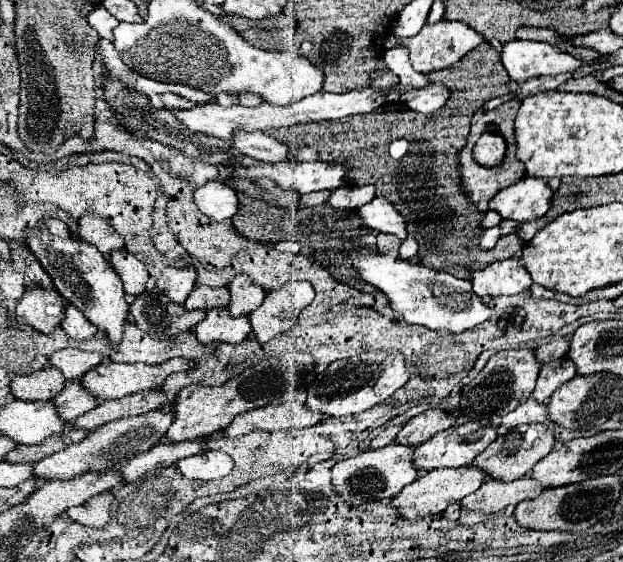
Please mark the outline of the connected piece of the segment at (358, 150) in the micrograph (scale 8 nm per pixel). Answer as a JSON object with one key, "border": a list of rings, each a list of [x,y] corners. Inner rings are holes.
{"border":[[[443,69],[439,73],[431,73],[429,83],[447,85],[451,89],[451,99],[447,101],[447,105],[443,109],[439,109],[431,115],[415,113],[405,103],[387,103],[387,105],[383,105],[371,113],[365,113],[365,115],[351,115],[347,119],[339,119],[339,121],[331,121],[331,123],[307,123],[307,125],[295,125],[295,127],[267,129],[265,133],[275,137],[277,141],[285,143],[289,149],[309,145],[309,147],[317,149],[317,155],[321,161],[351,165],[351,179],[355,181],[355,185],[375,185],[377,195],[387,197],[399,209],[399,213],[403,213],[403,217],[407,219],[407,233],[411,237],[415,237],[419,243],[419,257],[421,257],[423,265],[427,265],[431,269],[453,273],[455,277],[461,277],[461,279],[467,279],[467,273],[471,273],[479,267],[487,267],[499,259],[507,259],[523,247],[523,243],[517,235],[509,235],[509,241],[499,241],[491,251],[481,251],[479,239],[483,235],[483,229],[479,227],[479,223],[483,219],[483,213],[479,213],[479,209],[471,203],[471,199],[465,197],[465,191],[461,189],[461,183],[459,183],[457,155],[467,145],[471,117],[475,115],[477,109],[483,107],[485,101],[489,101],[493,97],[501,97],[505,93],[511,93],[509,81],[511,79],[509,79],[507,71],[503,77],[499,77],[499,75],[481,77],[481,73],[469,73],[463,69]],[[399,137],[409,141],[409,153],[401,161],[395,161],[389,155],[389,143]]]}

